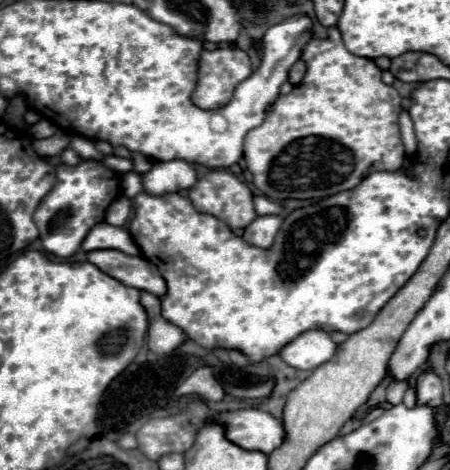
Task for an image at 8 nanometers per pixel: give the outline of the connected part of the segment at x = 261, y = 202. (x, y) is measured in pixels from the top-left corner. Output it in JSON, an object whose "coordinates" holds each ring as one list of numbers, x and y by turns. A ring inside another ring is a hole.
{"coordinates":[[263,195,255,197,255,209,257,209,257,215,283,215,283,205]]}

